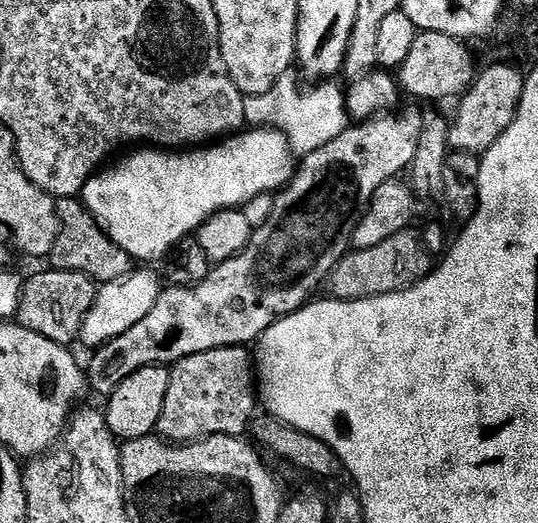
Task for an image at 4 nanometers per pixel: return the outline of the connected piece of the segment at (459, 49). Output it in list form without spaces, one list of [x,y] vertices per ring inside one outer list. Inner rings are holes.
[[[423,31],[415,37],[415,45],[411,45],[411,53],[407,53],[407,61],[396,72],[395,78],[400,90],[417,99],[453,99],[465,94],[479,70],[473,64],[473,55],[466,44],[455,37],[447,37],[447,33]]]

